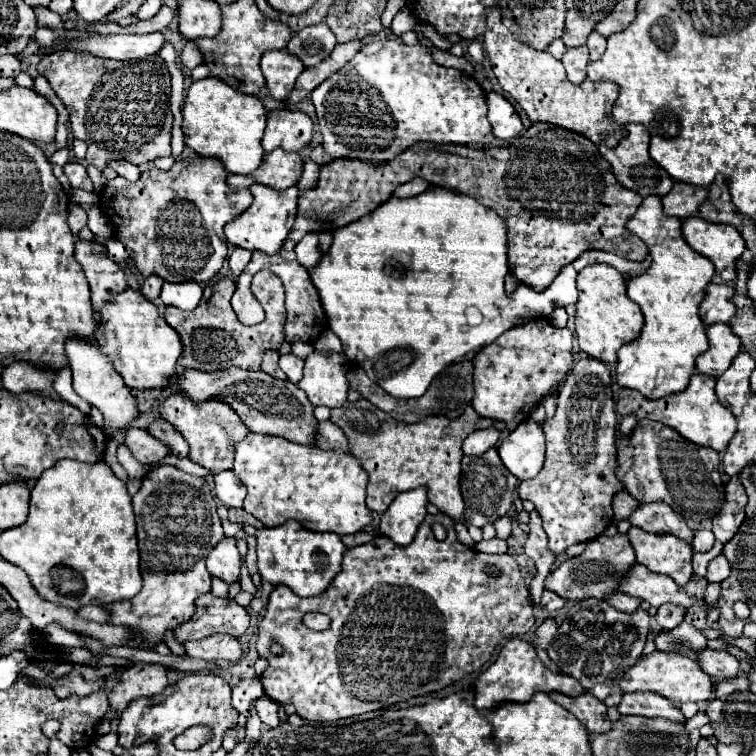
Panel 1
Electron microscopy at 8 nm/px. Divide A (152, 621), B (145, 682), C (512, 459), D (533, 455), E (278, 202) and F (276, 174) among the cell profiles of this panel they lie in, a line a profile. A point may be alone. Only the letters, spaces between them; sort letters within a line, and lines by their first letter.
A
B
C D
E
F

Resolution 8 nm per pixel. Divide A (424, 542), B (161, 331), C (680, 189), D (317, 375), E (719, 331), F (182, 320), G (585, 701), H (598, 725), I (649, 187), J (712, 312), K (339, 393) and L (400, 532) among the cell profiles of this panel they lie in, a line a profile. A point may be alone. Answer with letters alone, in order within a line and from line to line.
A
B
C
D K
E
F
G H
I
J
L

